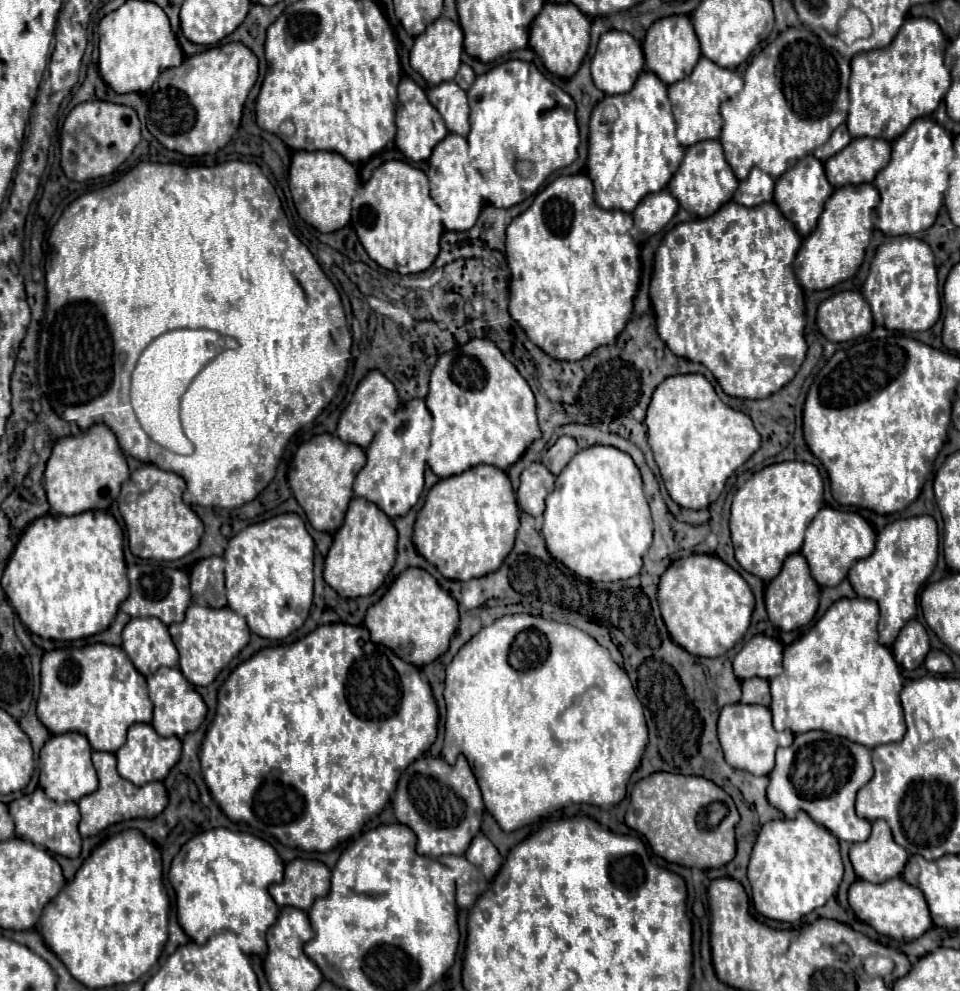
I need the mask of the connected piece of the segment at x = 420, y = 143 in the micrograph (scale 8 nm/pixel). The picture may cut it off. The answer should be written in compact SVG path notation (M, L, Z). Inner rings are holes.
M404 77L398 85L398 103L396 103L396 145L410 161L424 161L430 157L432 149L438 141L442 141L448 133L444 119L426 99L422 87L418 87L410 77Z

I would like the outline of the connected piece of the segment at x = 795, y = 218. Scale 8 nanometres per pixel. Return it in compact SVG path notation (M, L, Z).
M808 155L808 157L802 157L792 169L788 169L784 175L776 179L774 203L780 207L784 217L788 217L796 225L798 233L802 237L808 237L808 233L816 229L816 221L820 219L820 213L824 211L824 205L832 195L832 191L834 191L832 185L824 177L824 165L814 155Z

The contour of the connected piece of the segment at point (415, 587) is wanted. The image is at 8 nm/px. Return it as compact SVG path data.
M408 567L396 577L388 591L368 607L364 625L374 643L386 645L404 661L422 667L446 653L450 637L458 627L458 603L428 571Z

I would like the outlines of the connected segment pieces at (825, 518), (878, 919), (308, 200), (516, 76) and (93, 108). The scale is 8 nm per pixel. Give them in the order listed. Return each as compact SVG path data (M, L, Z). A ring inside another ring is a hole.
M824 505L808 525L800 553L806 557L814 581L822 587L834 587L848 575L848 569L856 559L864 559L874 551L874 543L876 533L864 517L852 511L836 511Z
M892 877L884 883L870 883L858 879L850 885L848 901L852 911L864 923L872 925L878 933L884 933L892 939L912 941L932 927L932 919L928 917L928 903L924 901L924 895L914 885L908 885L902 877Z
M294 151L292 165L288 171L288 183L296 211L308 225L318 229L320 233L332 233L349 224L351 203L356 197L360 179L356 167L344 161L340 153Z
M510 59L494 69L490 69L484 75L478 75L474 85L468 89L468 101L470 101L470 133L464 137L468 141L468 157L470 163L466 165L466 187L468 195L480 195L480 187L486 181L488 185L488 197L486 201L494 207L512 207L526 197L534 195L540 185L546 181L546 177L558 169L564 169L574 163L578 157L578 125L576 125L576 105L574 99L562 91L558 85L554 85L544 73L538 71L534 63ZM518 159L532 161L532 173L528 179L520 177L514 169L514 163Z
M86 101L76 105L64 121L64 127L60 131L60 165L66 177L72 181L104 177L120 167L138 143L140 121L132 107L108 101Z

